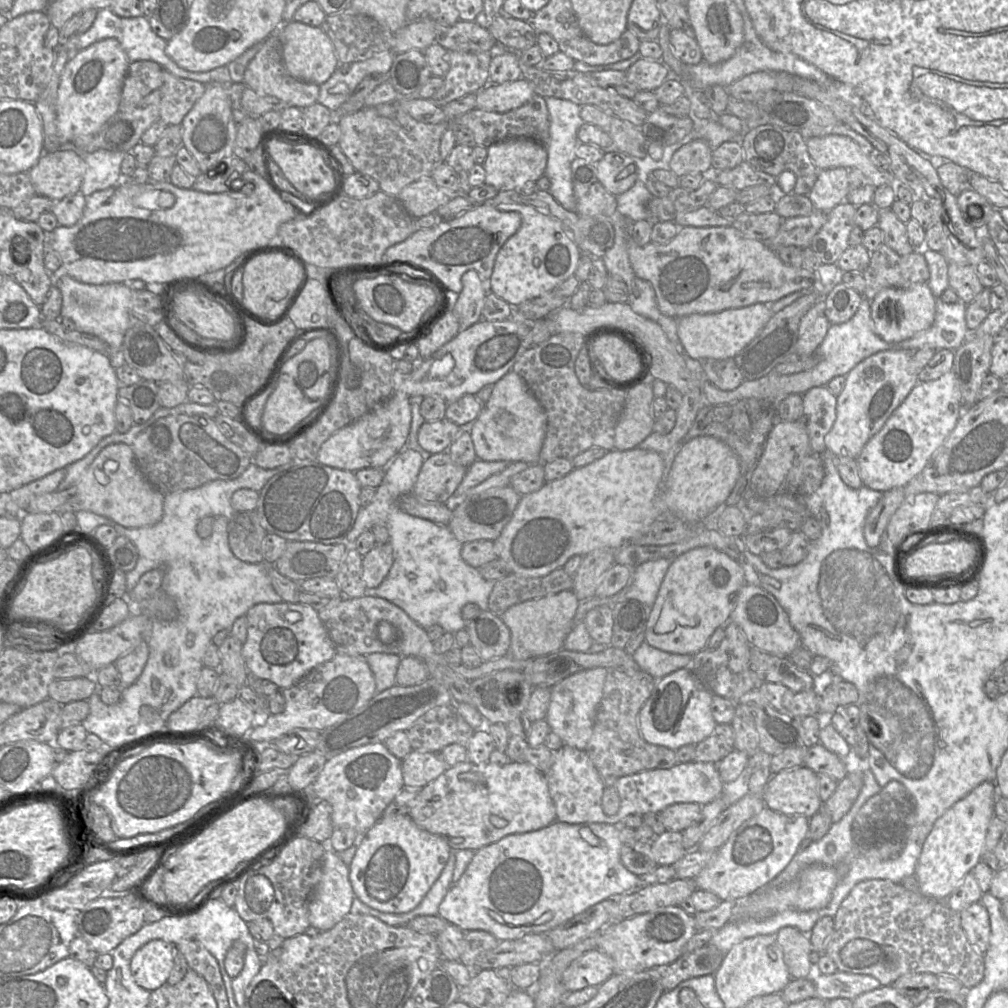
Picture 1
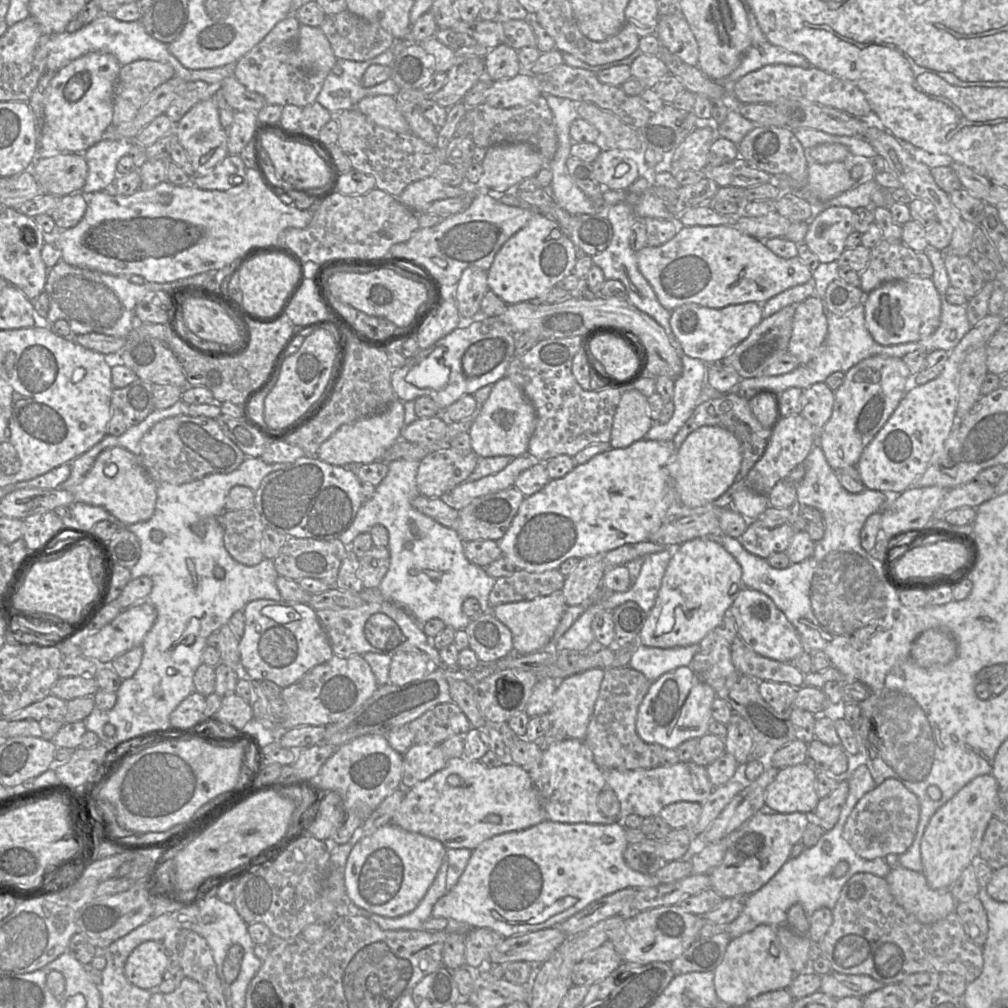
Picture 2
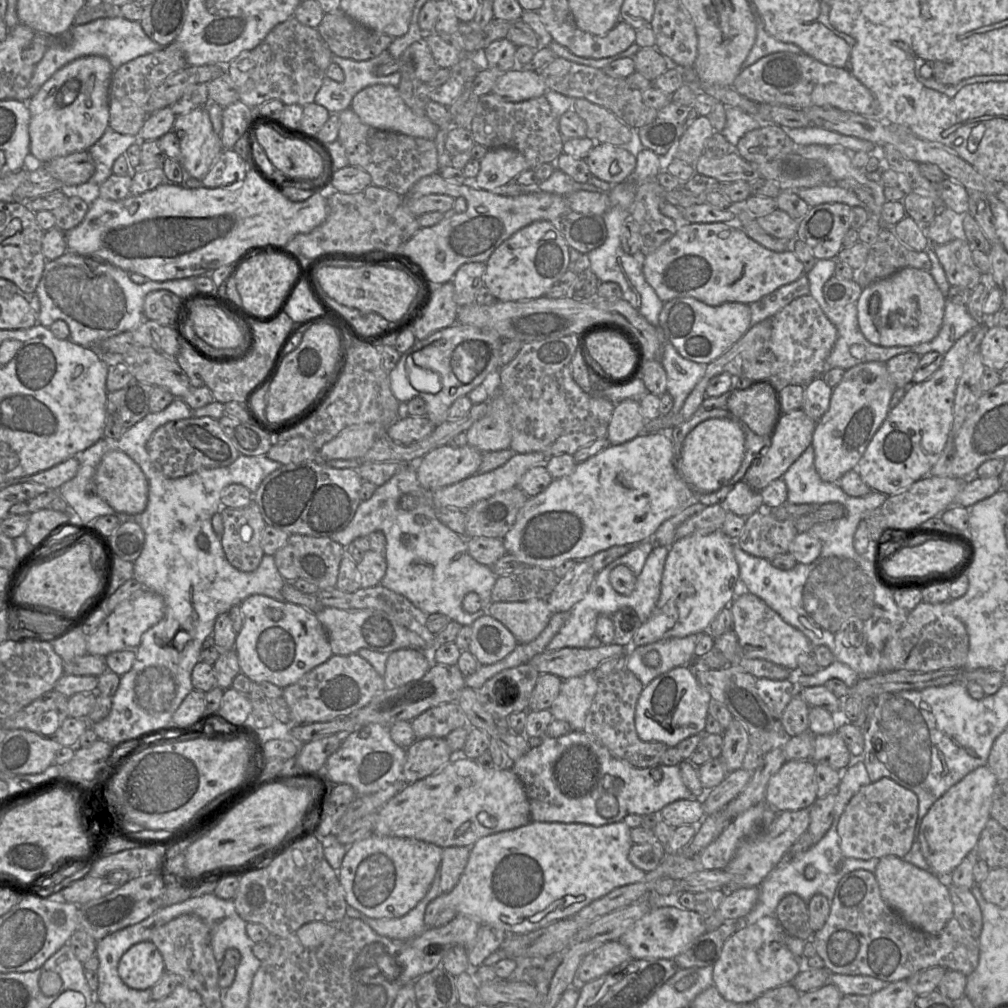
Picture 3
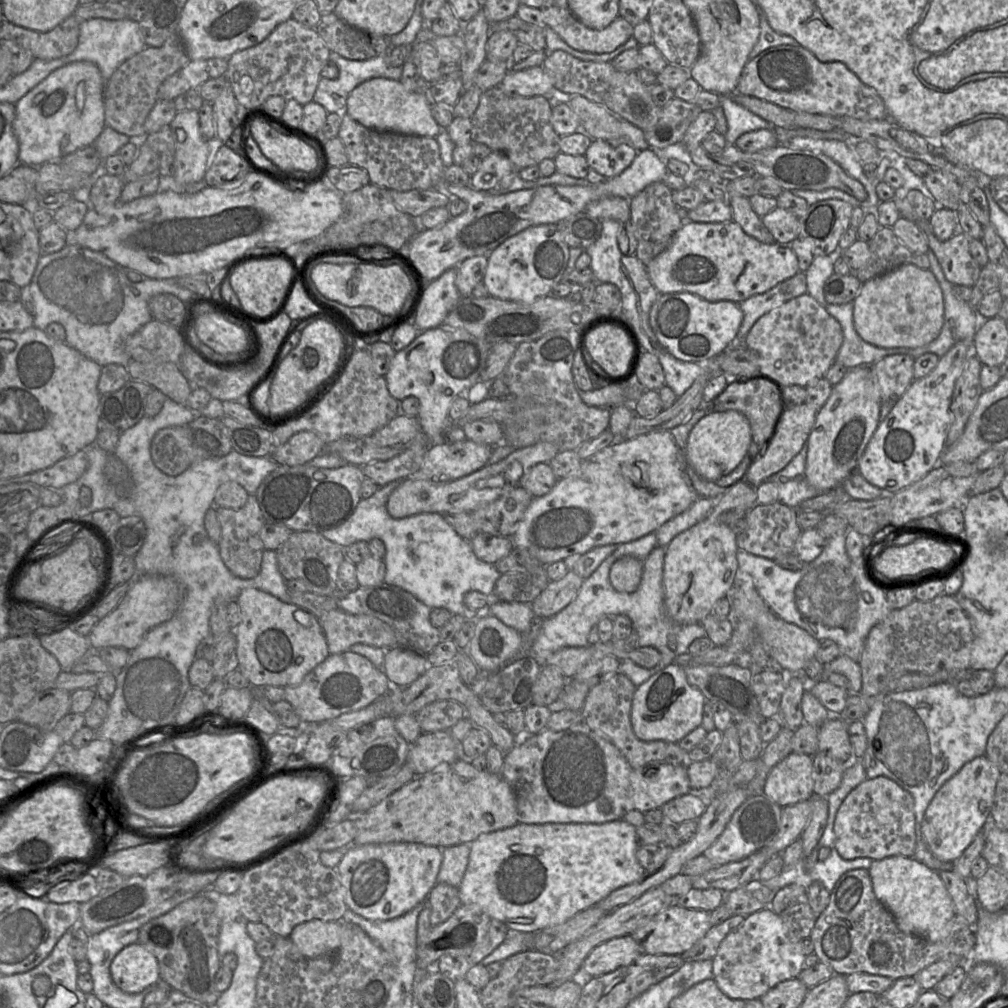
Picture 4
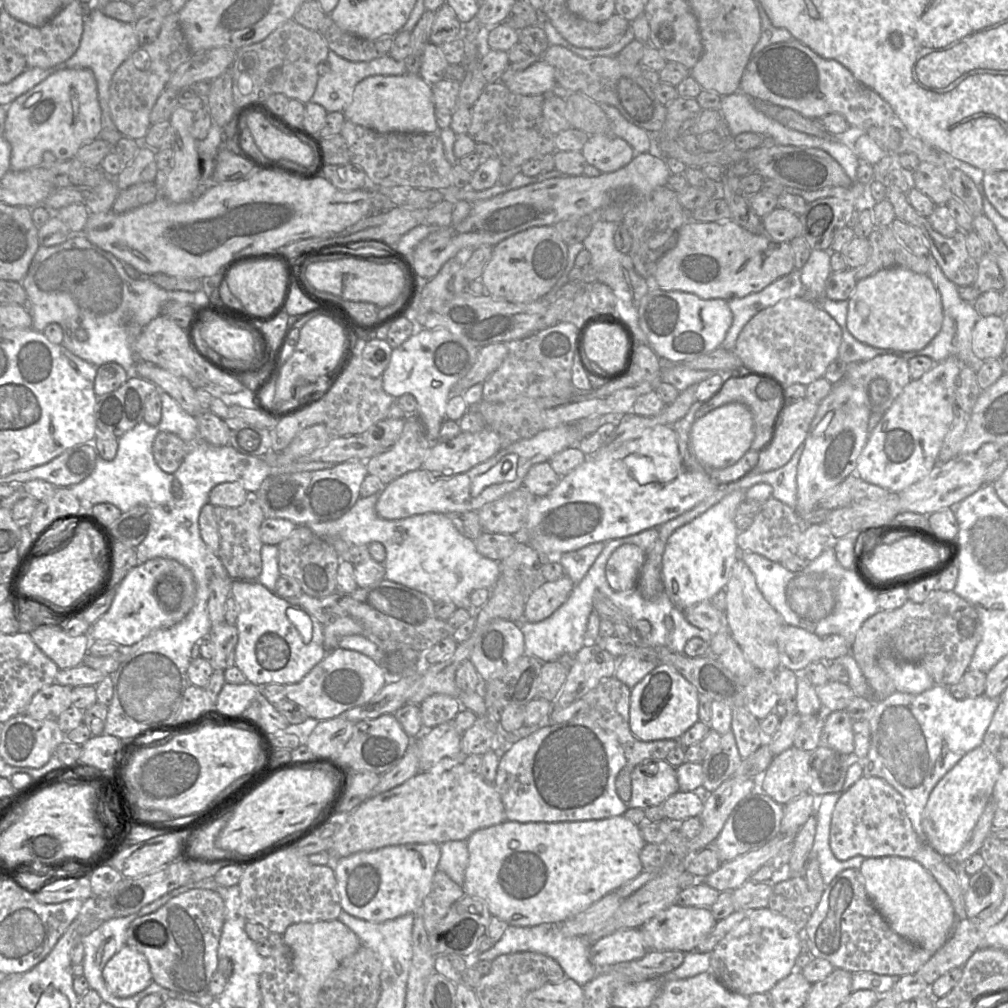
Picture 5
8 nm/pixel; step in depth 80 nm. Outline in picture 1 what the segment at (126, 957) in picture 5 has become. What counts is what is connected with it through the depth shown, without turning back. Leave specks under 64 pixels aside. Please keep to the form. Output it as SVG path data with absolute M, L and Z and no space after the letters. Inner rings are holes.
M155 939L139 948L131 959L130 970L135 982L147 991L167 983L173 968L175 946Z

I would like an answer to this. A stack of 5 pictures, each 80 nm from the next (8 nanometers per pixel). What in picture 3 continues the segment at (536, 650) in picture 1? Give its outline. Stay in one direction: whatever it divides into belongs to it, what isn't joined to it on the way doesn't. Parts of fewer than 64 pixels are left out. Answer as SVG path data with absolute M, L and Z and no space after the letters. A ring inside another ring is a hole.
M546 599L492 602L487 613L502 622L519 644L535 640L547 627L553 615Z

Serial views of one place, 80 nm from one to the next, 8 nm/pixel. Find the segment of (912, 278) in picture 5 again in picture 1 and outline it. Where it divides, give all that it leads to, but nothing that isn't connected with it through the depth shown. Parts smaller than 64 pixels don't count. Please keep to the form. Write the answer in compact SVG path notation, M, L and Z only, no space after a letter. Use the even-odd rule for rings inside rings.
M917 283L906 288L887 288L871 301L871 317L877 334L886 342L895 343L928 329L935 318L936 298L928 283Z

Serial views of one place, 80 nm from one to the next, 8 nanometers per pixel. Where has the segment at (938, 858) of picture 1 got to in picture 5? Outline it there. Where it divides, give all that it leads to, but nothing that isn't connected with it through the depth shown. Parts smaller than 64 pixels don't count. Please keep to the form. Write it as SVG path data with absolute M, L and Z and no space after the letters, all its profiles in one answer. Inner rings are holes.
M983 745L968 752L935 786L922 813L927 843L941 856L953 857L965 846L986 805L1002 767Z

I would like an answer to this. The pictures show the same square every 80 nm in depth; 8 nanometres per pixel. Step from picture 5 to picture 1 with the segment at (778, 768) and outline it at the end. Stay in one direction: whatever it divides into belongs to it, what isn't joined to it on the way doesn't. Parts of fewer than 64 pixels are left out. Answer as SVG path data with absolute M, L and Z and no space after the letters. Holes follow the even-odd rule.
M802 765L773 774L762 799L769 809L784 815L813 817L822 807L818 776Z

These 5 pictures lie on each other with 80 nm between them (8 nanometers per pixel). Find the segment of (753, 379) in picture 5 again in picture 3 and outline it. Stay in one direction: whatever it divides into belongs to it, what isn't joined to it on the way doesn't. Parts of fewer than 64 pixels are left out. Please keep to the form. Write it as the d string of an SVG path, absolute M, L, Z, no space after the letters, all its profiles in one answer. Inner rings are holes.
M754 384L746 389L732 389L728 409L743 428L765 436L775 417L775 399L768 384Z

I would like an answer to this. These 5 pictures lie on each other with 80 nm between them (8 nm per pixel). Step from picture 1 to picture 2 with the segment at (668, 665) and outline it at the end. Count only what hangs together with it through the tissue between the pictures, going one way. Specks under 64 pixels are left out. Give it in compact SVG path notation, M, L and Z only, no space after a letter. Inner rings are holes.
M698 644L675 648L658 648L640 645L629 662L629 667L640 671L654 682L660 676L682 666L690 666L699 652Z

